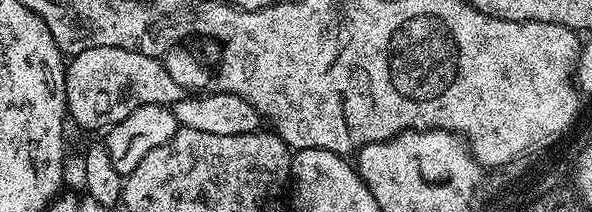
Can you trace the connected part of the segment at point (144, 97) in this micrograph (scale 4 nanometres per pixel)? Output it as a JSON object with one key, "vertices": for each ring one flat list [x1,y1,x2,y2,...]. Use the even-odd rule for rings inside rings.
{"vertices":[[117,46,89,47,66,62,67,111,70,120,83,129,106,130,121,123,137,107,146,105,172,106,185,95,180,82,163,67,157,58]]}

